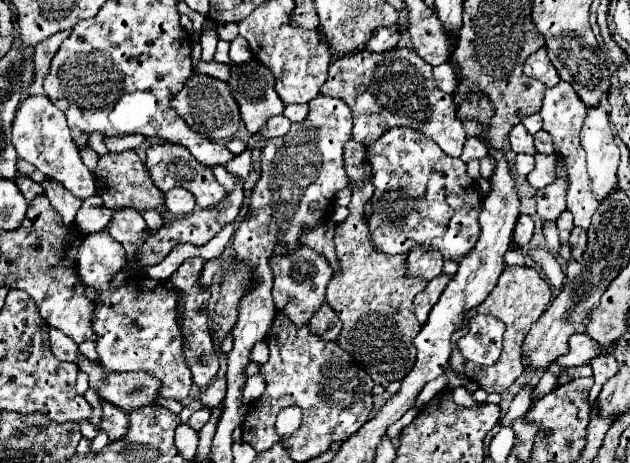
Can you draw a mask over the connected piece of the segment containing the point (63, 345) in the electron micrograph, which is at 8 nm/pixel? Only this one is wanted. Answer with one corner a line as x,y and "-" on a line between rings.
55,328
51,330
51,350
59,360
77,364
77,356
79,356
77,344
71,338
65,338
61,332
55,332

